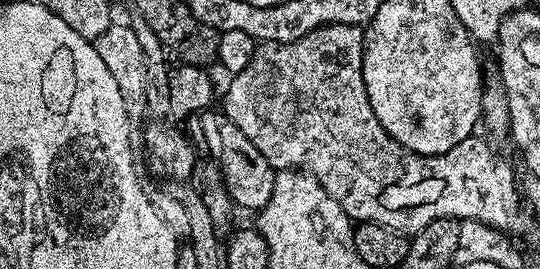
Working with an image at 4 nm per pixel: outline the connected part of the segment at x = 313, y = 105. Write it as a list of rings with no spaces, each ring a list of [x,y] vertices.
[[[329,23],[323,27],[317,27],[314,31],[310,31],[296,41],[288,41],[287,43],[259,42],[254,55],[248,61],[248,65],[245,65],[240,72],[234,73],[230,79],[231,83],[226,87],[225,118],[234,123],[236,129],[240,129],[240,133],[244,133],[244,137],[248,137],[248,141],[252,141],[252,145],[256,145],[256,149],[260,149],[260,153],[264,153],[264,157],[268,157],[268,161],[275,169],[297,169],[311,175],[345,209],[351,220],[358,223],[379,223],[385,227],[391,227],[394,231],[413,233],[424,229],[424,225],[432,225],[432,221],[437,219],[456,219],[459,221],[475,219],[505,233],[520,230],[524,203],[516,190],[516,175],[514,179],[513,173],[494,156],[494,151],[490,148],[492,143],[489,138],[471,137],[465,139],[460,141],[460,145],[448,149],[446,155],[417,155],[415,151],[410,151],[404,145],[397,143],[386,132],[384,125],[380,125],[380,121],[376,121],[376,113],[372,113],[372,105],[368,101],[368,89],[364,89],[364,73],[362,72],[363,38],[364,31],[361,26],[352,23]]]

